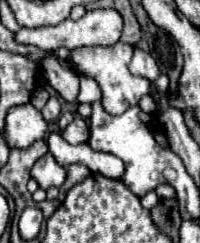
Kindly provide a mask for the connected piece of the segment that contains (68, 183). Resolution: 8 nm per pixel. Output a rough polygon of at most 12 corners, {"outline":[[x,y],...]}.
{"outline":[[83,164],[67,168],[67,180],[59,188],[57,200],[63,202],[77,182],[85,180],[91,170]]}

